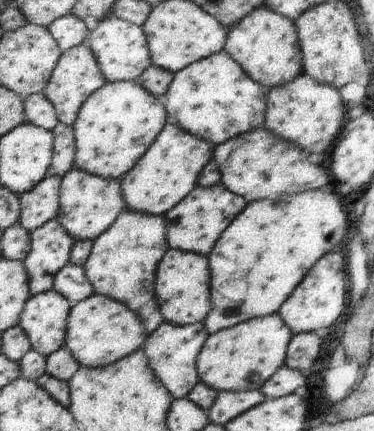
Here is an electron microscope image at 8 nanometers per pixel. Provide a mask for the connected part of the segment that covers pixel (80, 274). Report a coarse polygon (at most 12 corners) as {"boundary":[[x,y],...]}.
{"boundary":[[67,264],[54,289],[74,304],[94,296],[84,266]]}

